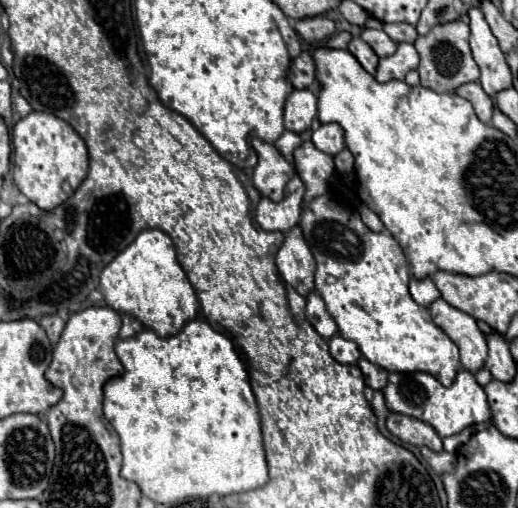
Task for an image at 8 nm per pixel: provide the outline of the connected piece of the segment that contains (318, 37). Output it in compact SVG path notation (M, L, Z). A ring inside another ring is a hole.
M308 17L294 25L296 33L310 45L318 45L334 35L334 23L328 17Z

